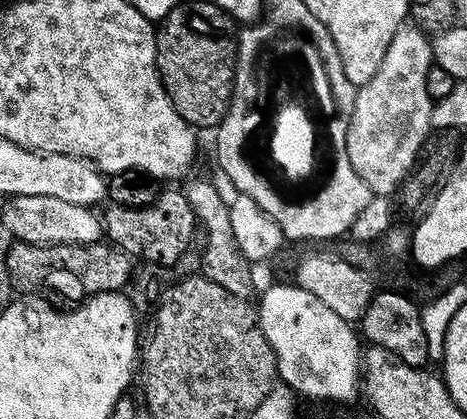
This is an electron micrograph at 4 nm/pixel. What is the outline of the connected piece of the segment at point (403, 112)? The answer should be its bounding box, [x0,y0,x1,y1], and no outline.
[346,24,434,196]

